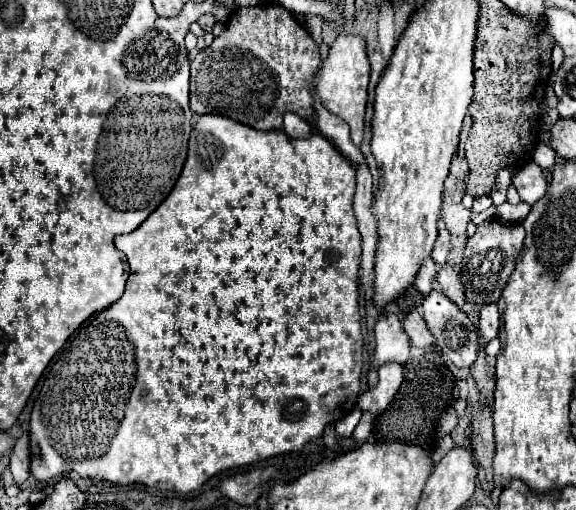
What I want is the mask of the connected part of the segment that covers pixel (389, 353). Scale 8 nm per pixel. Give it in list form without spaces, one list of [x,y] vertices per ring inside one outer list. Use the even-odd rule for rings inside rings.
[[[391,311],[381,313],[377,327],[375,327],[375,337],[379,343],[379,349],[375,351],[375,365],[383,365],[383,361],[398,361],[405,363],[411,355],[411,341],[409,335],[405,333],[399,317]]]

